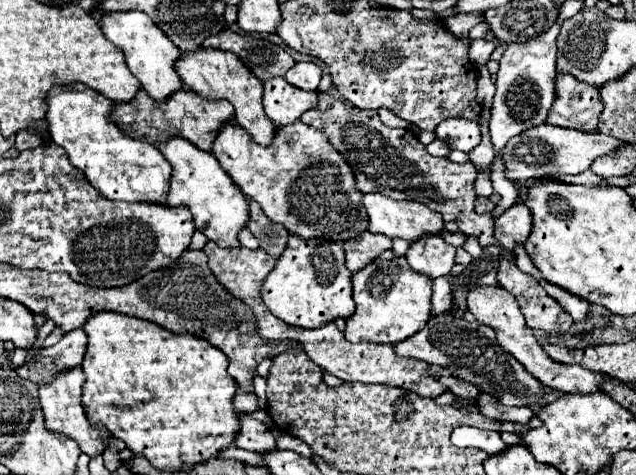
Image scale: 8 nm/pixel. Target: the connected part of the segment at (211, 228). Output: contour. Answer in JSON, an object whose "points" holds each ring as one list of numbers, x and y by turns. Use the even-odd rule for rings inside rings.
{"points":[[171,139,171,143,163,143,163,147,159,149,165,159,173,165,171,191,167,195,167,203,171,207,189,207,189,211,193,213,195,227,209,241,219,243,219,247,241,247,239,231,249,223,249,205,239,187,235,187,235,183,231,183,231,177,227,177,227,173,221,169,213,153,191,147,187,139]]}

